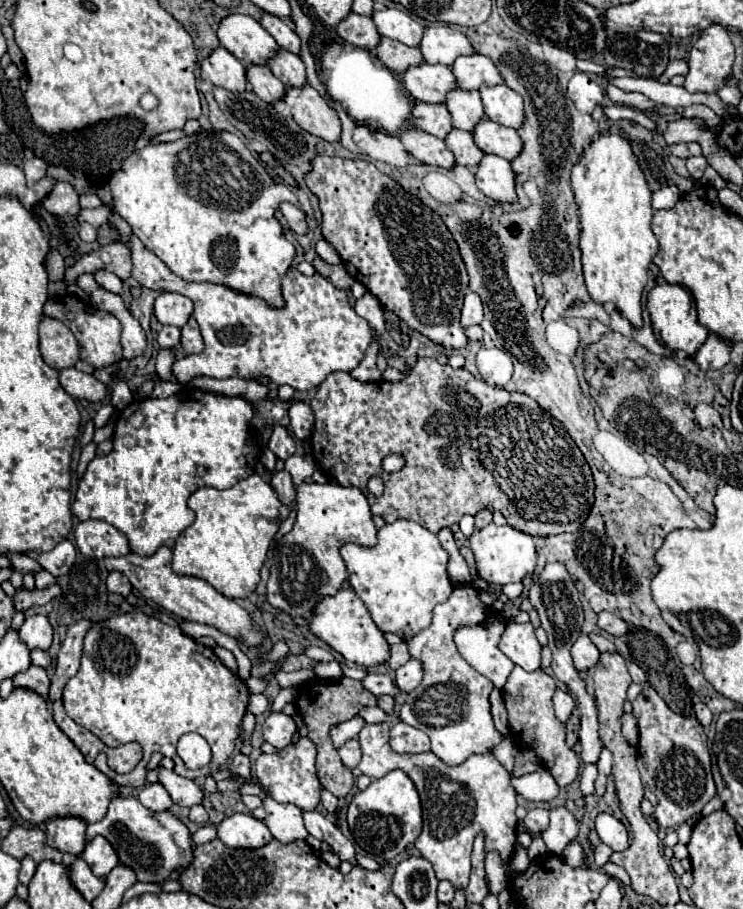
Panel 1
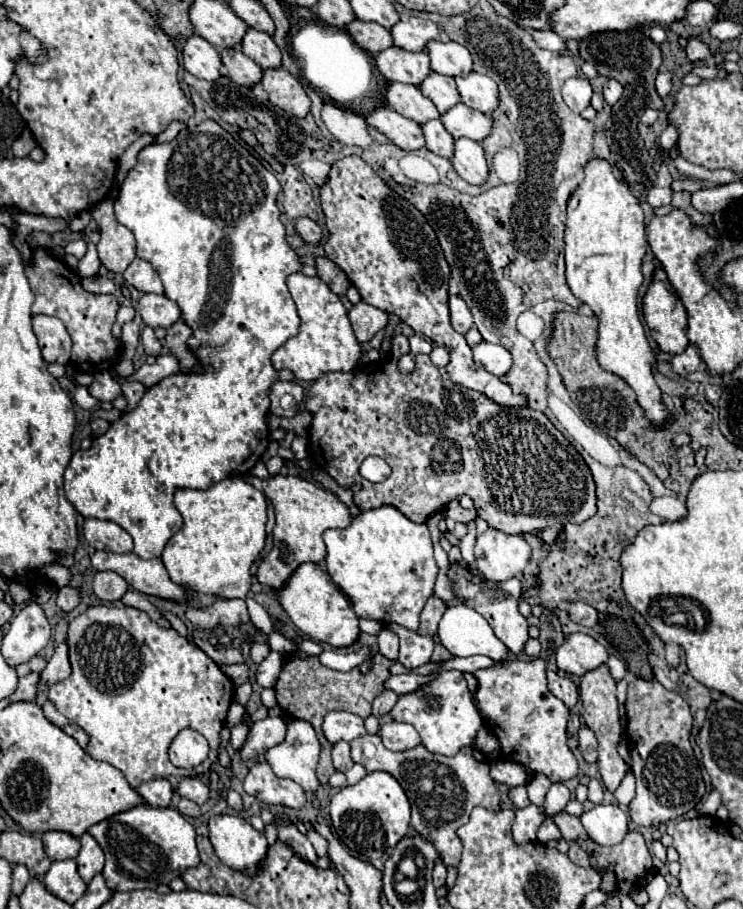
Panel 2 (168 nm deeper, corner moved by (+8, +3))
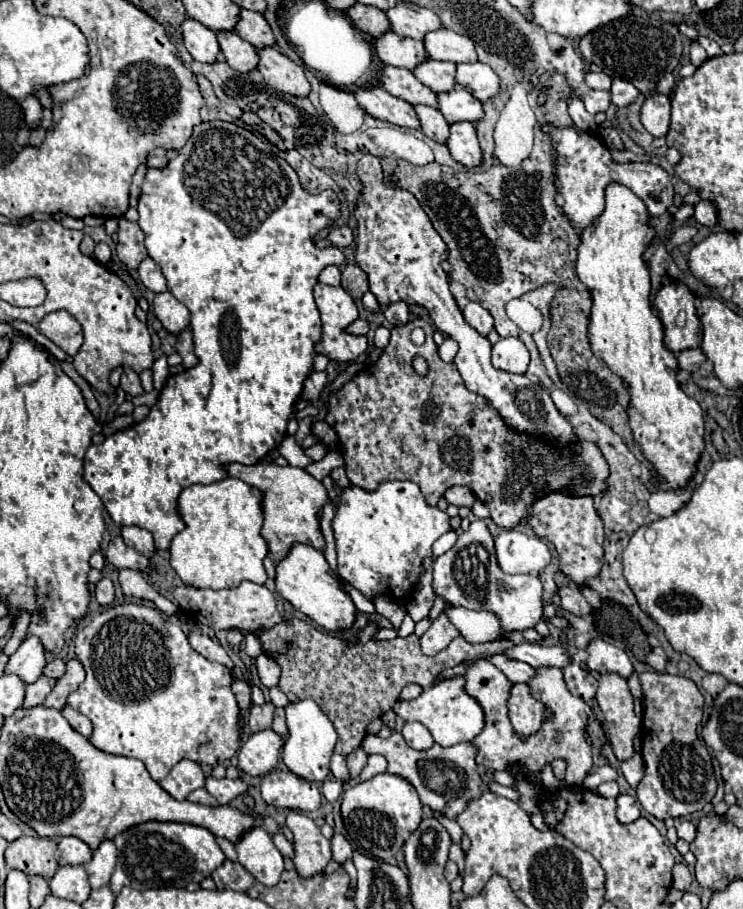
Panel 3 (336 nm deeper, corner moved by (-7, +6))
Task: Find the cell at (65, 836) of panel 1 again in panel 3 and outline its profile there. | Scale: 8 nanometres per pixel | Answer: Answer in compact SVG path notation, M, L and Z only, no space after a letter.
M62 837L58 841L58 865L82 865L92 859L92 849L78 837Z

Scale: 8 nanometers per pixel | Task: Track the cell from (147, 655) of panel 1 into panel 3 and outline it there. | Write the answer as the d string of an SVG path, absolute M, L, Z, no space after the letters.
M124 603L102 611L78 631L76 657L86 669L86 679L68 695L68 705L90 717L94 725L90 741L100 751L140 759L154 781L162 781L180 759L214 767L238 753L242 745L242 731L238 729L240 709L232 693L230 669L196 653L182 627L164 619L156 607Z

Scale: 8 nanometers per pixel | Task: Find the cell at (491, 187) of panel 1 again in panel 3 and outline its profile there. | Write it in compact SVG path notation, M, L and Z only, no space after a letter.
M454 123L452 135L448 139L448 149L452 157L468 169L482 165L482 147L478 141L476 127L472 123Z

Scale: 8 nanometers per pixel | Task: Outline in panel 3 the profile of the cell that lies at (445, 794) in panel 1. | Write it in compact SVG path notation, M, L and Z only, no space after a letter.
M394 731L388 739L382 739L378 735L366 735L366 739L362 741L362 749L368 755L384 755L388 759L388 773L400 775L410 781L418 791L420 801L448 819L456 819L456 815L460 815L460 811L464 811L464 807L472 799L476 799L474 795L482 795L482 777L476 771L476 747L472 747L472 743L458 743L448 749L434 743L430 749L416 751L406 745L400 733Z

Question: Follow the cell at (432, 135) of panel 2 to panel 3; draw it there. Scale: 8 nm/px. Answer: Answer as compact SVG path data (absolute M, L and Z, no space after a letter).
M416 105L414 107L420 123L422 123L422 133L438 143L446 143L448 141L448 127L450 123L444 119L444 115L440 115L438 109L426 107L426 105Z

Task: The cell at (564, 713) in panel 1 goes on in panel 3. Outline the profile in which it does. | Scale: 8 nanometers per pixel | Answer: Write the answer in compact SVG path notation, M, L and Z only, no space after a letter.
M568 663L568 667L564 667L564 681L568 685L568 691L572 695L582 697L584 701L590 701L596 695L598 681L586 669L582 669L580 665Z

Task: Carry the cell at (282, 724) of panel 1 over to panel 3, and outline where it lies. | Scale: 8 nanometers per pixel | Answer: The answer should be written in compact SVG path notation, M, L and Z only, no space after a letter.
M274 729L254 733L238 751L238 767L252 777L262 777L276 767L282 745L284 739Z

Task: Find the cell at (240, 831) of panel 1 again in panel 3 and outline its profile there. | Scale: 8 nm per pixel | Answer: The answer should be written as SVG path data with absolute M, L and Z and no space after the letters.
M260 825L246 831L234 847L238 853L238 861L260 883L272 887L280 881L280 875L284 871L284 857L276 849L272 837Z

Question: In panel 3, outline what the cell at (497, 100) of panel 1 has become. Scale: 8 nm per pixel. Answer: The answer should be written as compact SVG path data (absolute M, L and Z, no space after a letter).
M480 61L460 63L456 69L456 83L482 103L494 99L500 91L500 77Z

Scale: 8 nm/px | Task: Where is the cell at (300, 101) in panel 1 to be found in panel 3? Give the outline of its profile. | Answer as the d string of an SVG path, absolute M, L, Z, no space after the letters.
M274 47L258 49L258 55L258 71L274 91L288 93L294 97L308 97L310 83L300 65L296 65L292 59L288 59Z

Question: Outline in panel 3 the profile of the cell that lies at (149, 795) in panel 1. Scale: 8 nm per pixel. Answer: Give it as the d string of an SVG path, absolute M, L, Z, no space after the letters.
M184 759L176 767L172 767L172 771L160 781L160 787L168 791L174 799L184 801L188 793L204 787L204 773L198 763Z

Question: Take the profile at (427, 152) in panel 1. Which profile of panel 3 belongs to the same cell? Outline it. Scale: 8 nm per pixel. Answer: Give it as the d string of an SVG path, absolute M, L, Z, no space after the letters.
M382 87L358 89L354 93L354 97L366 109L368 115L372 115L380 121L404 127L404 129L418 129L420 131L420 119L416 115L416 109L410 103L406 103L398 97L392 97Z

